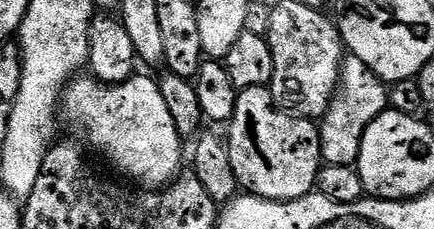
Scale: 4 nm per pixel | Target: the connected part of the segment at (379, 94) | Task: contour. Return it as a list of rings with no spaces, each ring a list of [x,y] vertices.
[[[347,55],[338,62],[335,88],[319,123],[319,151],[326,164],[329,162],[335,165],[343,165],[349,161],[354,162],[358,158],[359,141],[365,126],[369,124],[374,117],[378,116],[378,114],[386,111],[390,104],[388,103],[388,89],[390,88],[386,85],[386,82],[382,81],[379,76],[371,72],[361,59]]]

